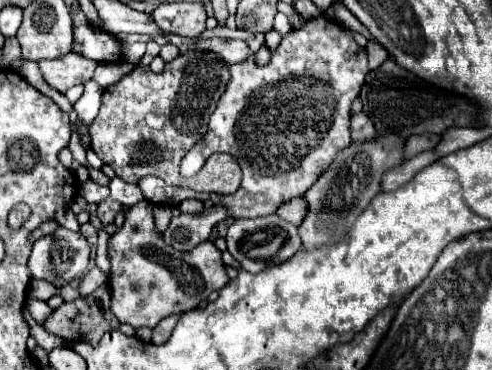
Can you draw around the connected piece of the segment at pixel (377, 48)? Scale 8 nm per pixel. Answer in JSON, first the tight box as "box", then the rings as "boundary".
{"box":[366,41,388,69],"boundary":[[[368,41],[366,53],[368,53],[368,63],[370,63],[372,69],[378,69],[388,59],[388,51],[376,41]]]}

